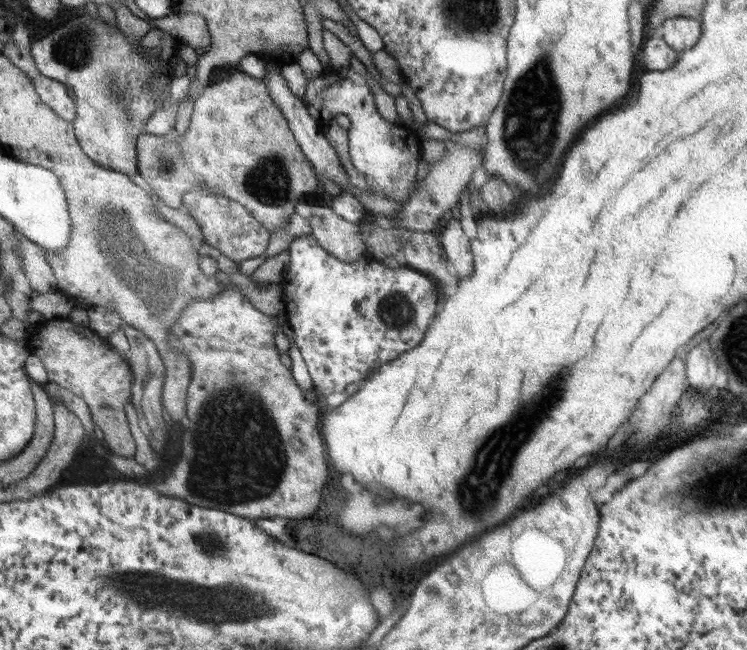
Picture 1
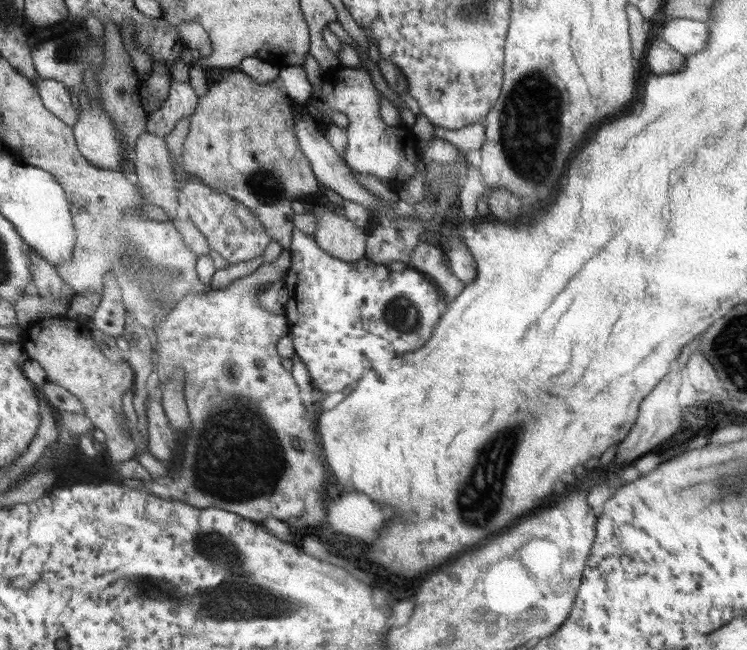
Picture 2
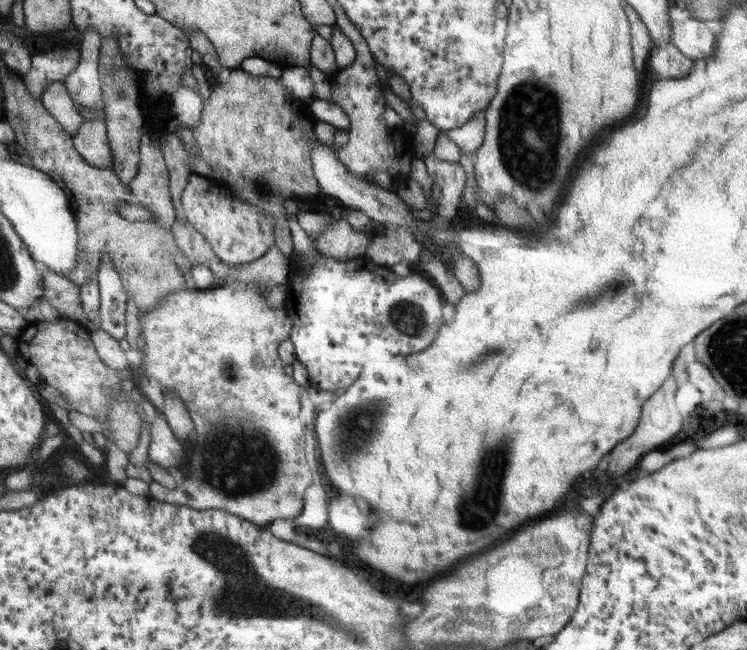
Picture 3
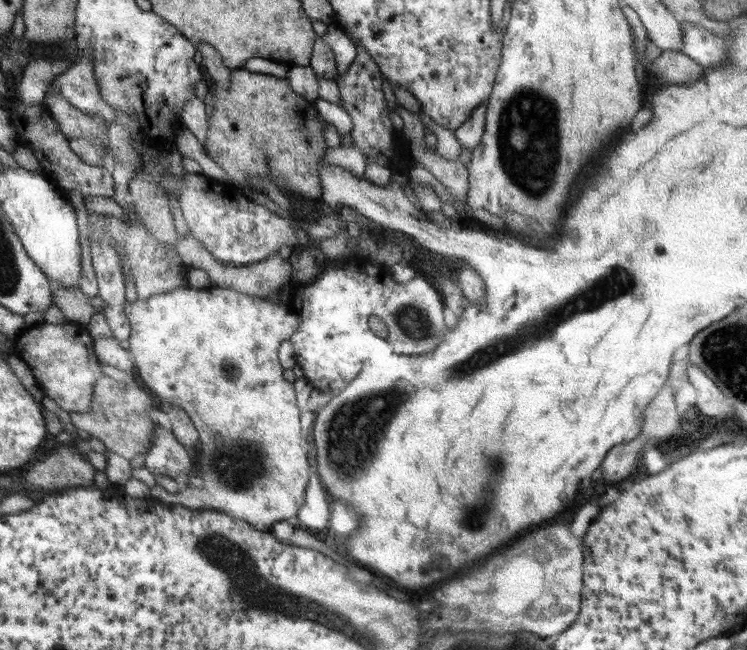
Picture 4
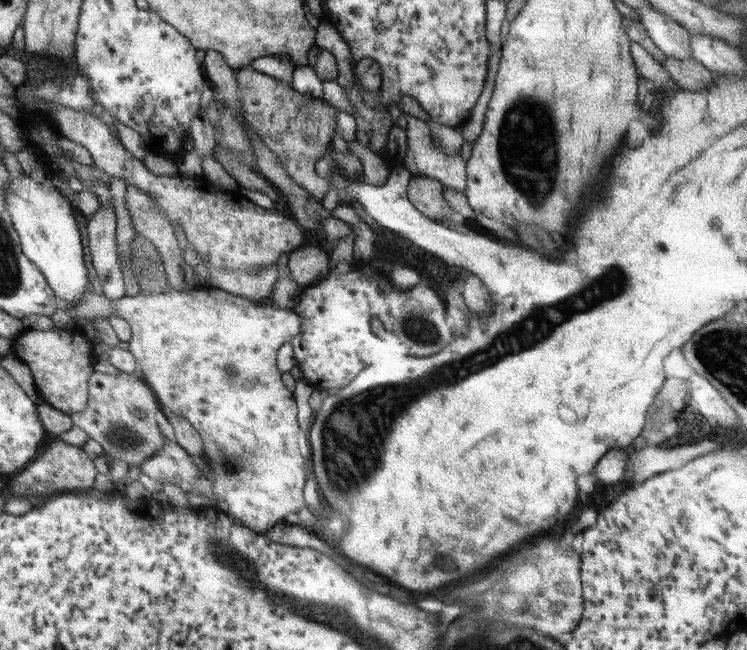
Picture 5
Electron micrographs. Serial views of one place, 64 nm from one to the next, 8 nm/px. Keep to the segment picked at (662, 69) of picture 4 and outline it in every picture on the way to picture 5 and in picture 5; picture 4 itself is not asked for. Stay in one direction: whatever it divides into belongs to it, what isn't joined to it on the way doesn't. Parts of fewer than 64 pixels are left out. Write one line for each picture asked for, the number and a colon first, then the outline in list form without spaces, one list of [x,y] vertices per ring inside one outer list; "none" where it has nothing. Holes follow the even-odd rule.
5: [[[665,56],[665,60],[659,64],[669,74],[669,80],[673,80],[673,84],[679,86],[679,90],[699,92],[703,90],[703,86],[709,86],[709,82],[713,82],[715,78],[713,72],[709,72],[703,64],[699,64],[693,58]]]

